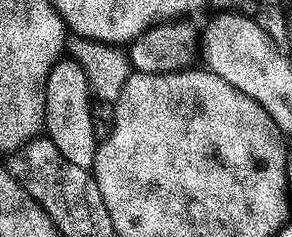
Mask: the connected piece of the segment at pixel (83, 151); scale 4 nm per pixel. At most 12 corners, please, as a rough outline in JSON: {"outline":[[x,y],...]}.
{"outline":[[61,57],[46,80],[44,130],[70,164],[96,155],[94,95]]}

